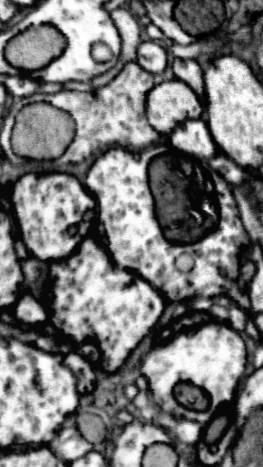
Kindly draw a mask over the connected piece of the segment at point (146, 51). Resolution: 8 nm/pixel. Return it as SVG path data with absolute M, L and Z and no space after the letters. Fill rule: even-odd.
M148 40L138 46L136 62L150 74L162 74L168 66L168 54L160 44L156 44L154 40Z

